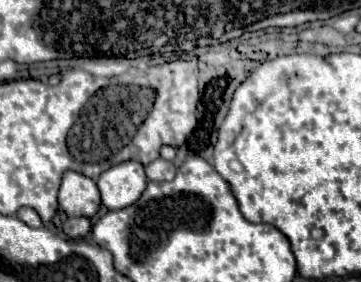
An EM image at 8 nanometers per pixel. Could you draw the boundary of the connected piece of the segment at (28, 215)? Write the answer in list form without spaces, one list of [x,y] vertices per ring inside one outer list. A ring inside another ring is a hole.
[[[22,208],[22,210],[18,210],[18,218],[24,220],[24,224],[28,224],[28,226],[34,226],[34,228],[42,226],[40,216],[38,216],[32,208]]]

